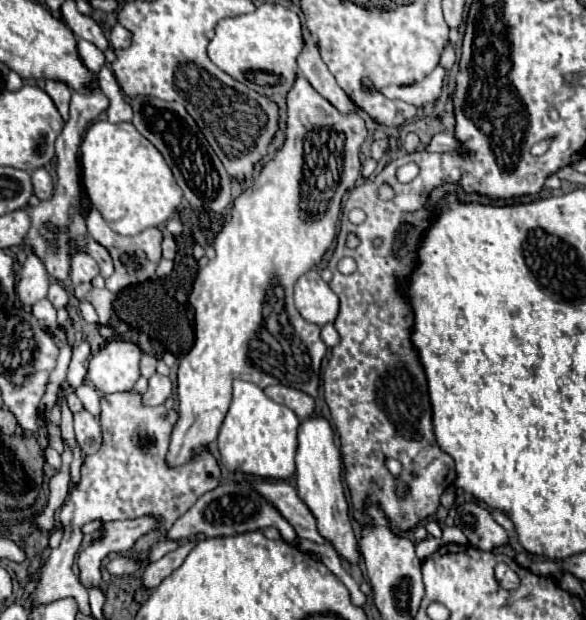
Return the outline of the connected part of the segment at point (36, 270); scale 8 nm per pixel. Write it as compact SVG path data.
M29 253L27 261L23 265L23 271L21 271L21 279L17 283L19 301L23 305L37 303L39 299L43 299L47 295L49 283L51 283L51 279L47 275L43 261L35 253Z

